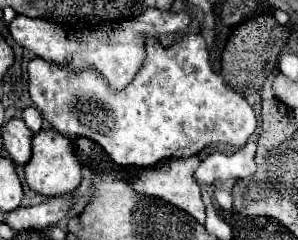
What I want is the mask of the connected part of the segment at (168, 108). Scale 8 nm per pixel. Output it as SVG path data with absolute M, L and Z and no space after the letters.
M190 34L184 40L176 42L170 48L164 48L158 40L146 42L148 58L144 68L136 74L136 78L122 92L112 92L106 80L94 70L72 72L66 68L52 66L42 58L34 58L28 64L30 76L30 96L38 106L40 114L66 138L90 138L104 148L104 152L118 166L154 166L166 158L190 158L196 156L210 144L230 144L234 148L242 148L256 130L256 116L246 96L234 88L230 88L222 74L214 72L208 62L206 42L200 34Z

